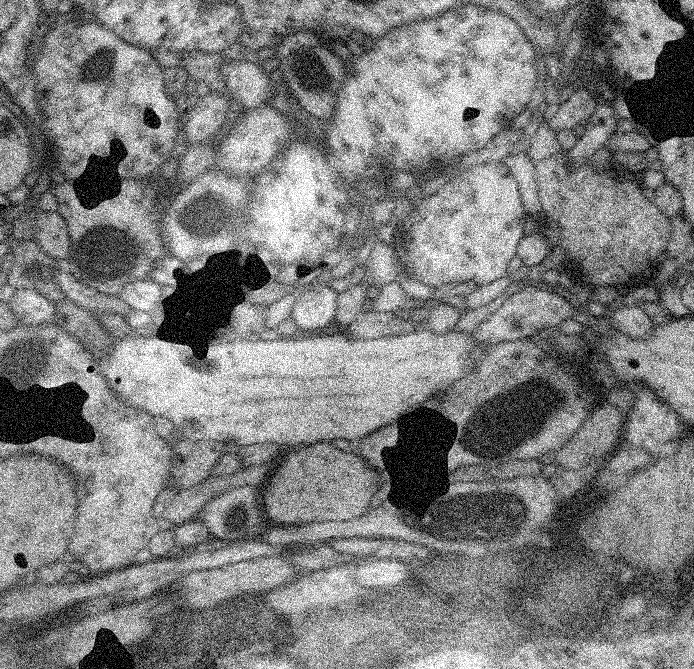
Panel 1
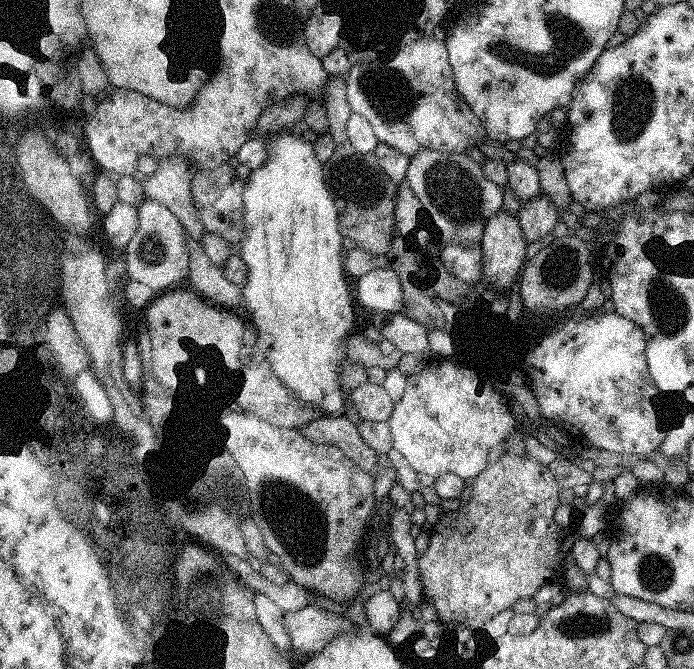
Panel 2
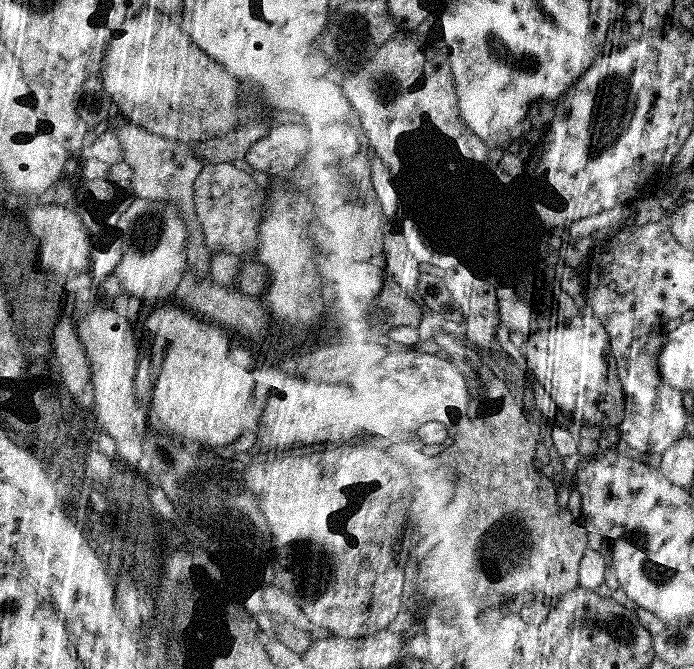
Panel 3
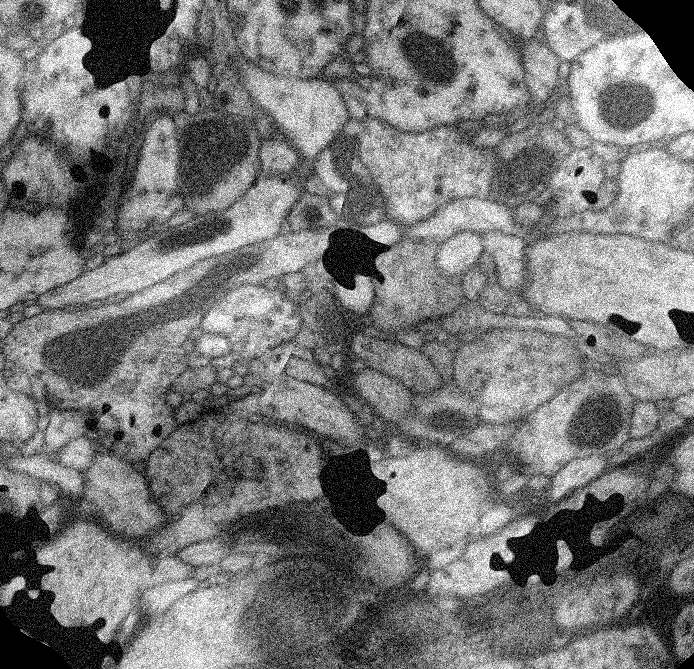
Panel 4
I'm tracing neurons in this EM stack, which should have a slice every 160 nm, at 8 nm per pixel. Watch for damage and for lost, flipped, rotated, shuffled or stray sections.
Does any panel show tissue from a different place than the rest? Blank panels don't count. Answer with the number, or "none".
none

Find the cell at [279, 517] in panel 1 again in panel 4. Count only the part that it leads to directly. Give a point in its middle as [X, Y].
[429, 499]

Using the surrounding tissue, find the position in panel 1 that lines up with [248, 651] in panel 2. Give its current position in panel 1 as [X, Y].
[666, 494]

